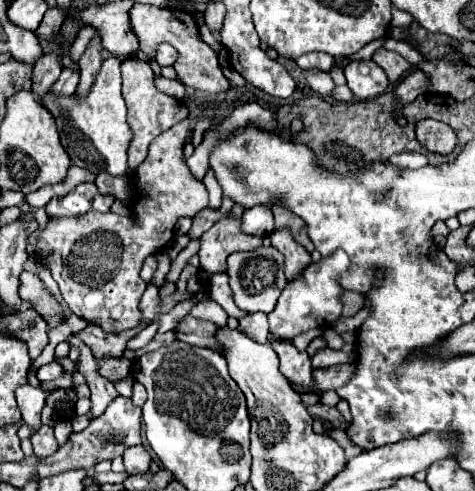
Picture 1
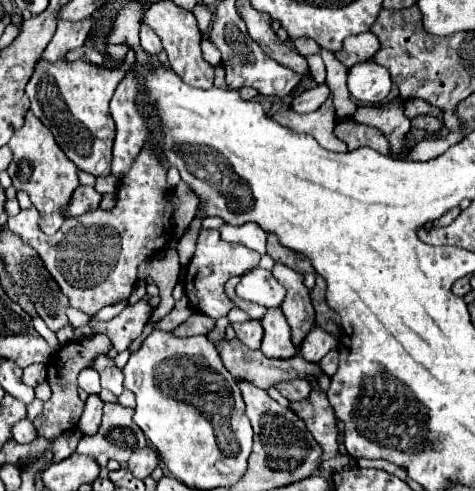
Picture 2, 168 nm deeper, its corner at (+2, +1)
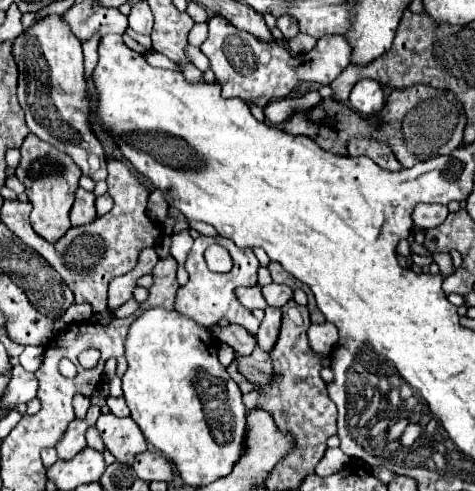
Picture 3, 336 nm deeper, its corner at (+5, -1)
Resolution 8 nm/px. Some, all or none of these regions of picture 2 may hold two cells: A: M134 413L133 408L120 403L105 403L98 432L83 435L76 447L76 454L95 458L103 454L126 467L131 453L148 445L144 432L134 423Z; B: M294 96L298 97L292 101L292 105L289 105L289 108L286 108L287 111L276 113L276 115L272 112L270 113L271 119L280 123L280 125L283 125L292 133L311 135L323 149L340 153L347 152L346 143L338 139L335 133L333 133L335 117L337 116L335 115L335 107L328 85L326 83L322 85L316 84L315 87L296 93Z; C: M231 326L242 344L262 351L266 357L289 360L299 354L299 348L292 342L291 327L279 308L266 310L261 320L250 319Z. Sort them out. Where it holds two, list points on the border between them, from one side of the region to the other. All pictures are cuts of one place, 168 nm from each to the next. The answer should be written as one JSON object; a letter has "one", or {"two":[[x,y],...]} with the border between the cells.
{"A":"one","B":{"two":[[330,95],[318,108],[307,113],[296,112],[288,108]]},"C":{"two":[[261,320],[262,338],[260,349]]}}

